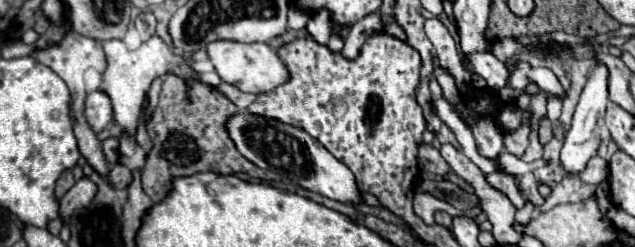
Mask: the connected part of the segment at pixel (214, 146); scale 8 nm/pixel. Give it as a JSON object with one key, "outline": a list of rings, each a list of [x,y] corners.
{"outline":[[[167,74],[163,78],[163,90],[159,104],[147,122],[147,132],[153,140],[153,150],[147,156],[145,170],[141,174],[145,194],[153,202],[161,202],[177,176],[193,176],[197,172],[215,172],[215,174],[237,174],[245,172],[261,180],[279,180],[275,172],[261,170],[249,160],[245,160],[233,140],[229,140],[225,120],[239,112],[239,108],[225,98],[217,88],[199,82],[197,78],[183,80],[181,76]]]}

